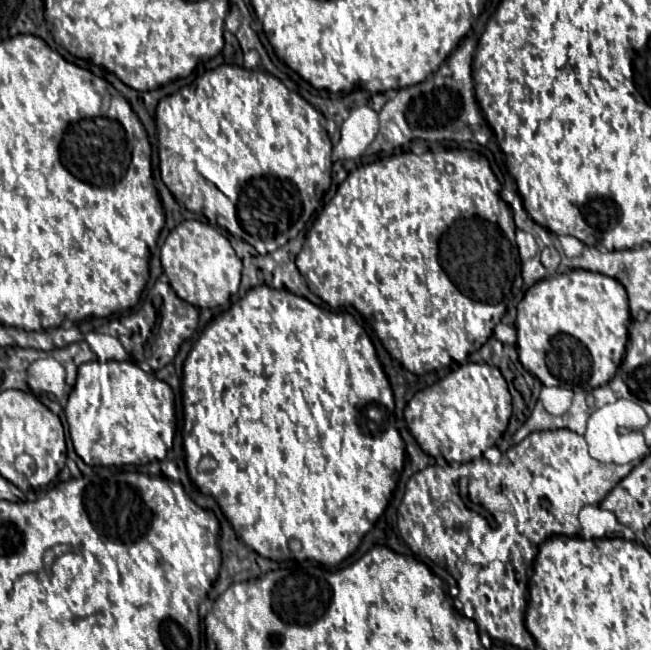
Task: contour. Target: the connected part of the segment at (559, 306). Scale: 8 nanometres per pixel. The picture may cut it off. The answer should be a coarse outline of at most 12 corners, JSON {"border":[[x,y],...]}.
{"border":[[571,269],[517,305],[543,385],[605,385],[631,325],[625,287]]}

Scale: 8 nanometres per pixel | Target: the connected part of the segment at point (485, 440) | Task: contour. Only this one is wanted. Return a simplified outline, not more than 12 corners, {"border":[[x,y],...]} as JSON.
{"border":[[463,363],[404,418],[419,447],[467,463],[493,447],[511,393],[493,365]]}

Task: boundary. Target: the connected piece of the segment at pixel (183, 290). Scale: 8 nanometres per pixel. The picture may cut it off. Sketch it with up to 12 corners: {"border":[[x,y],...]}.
{"border":[[183,221],[161,247],[175,293],[199,309],[239,289],[219,231]]}

